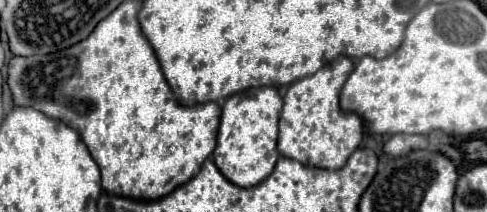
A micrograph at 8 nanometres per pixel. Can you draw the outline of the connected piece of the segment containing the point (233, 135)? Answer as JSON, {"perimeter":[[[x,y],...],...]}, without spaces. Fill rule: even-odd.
{"perimeter":[[[264,86],[248,94],[246,92],[234,94],[222,104],[218,144],[212,152],[212,162],[232,184],[240,188],[252,188],[270,176],[280,158],[276,150],[280,112],[282,98],[272,86]]]}

